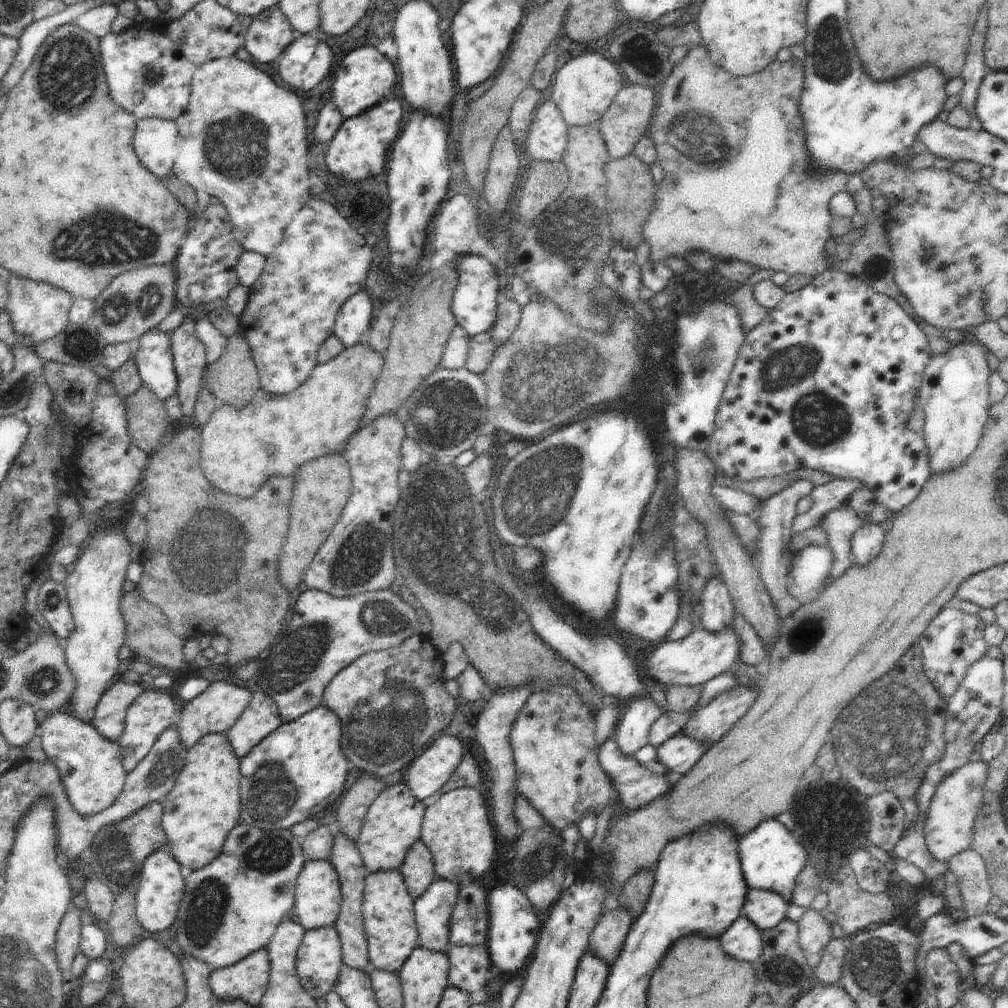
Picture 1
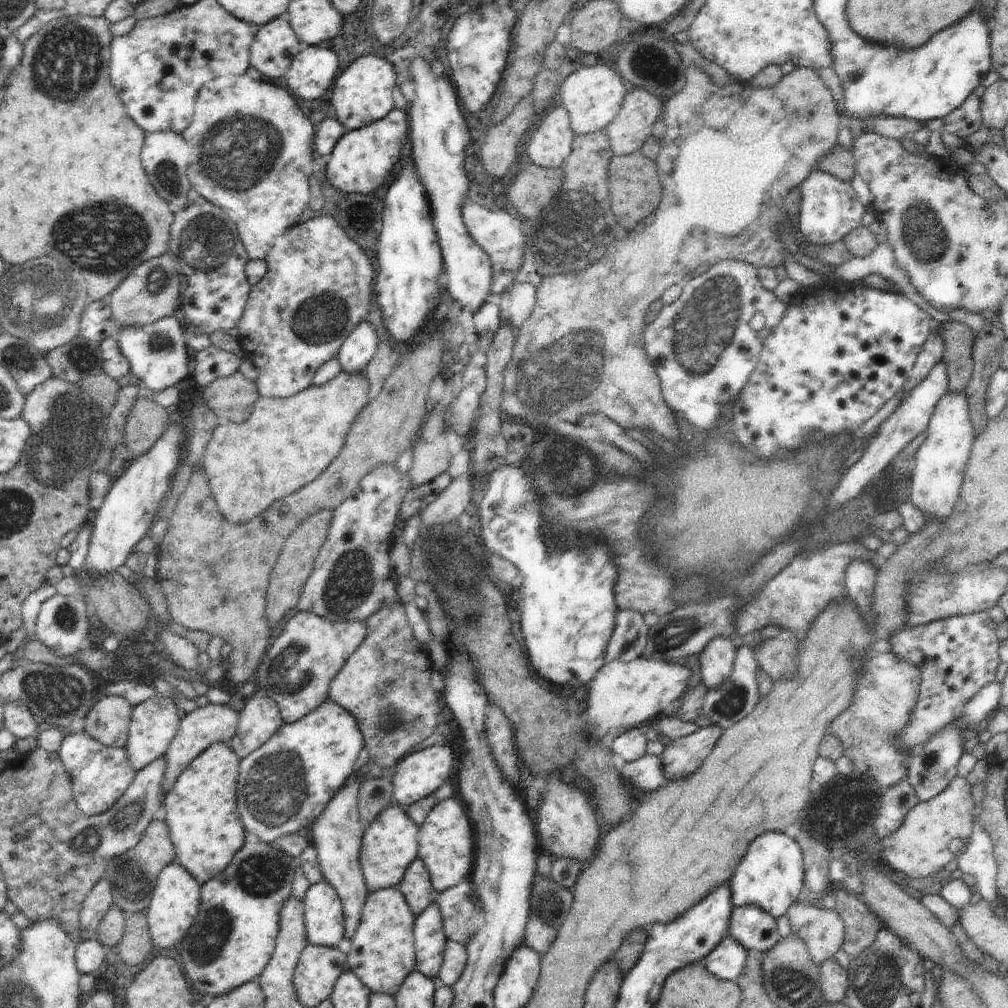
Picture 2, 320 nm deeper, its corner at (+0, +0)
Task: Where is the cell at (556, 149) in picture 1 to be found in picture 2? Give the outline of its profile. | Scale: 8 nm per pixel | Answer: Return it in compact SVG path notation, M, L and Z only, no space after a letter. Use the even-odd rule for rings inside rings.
M559 105L547 115L542 116L542 124L527 145L528 158L530 163L555 169L560 167L572 152L577 134L572 130L568 111L563 105Z

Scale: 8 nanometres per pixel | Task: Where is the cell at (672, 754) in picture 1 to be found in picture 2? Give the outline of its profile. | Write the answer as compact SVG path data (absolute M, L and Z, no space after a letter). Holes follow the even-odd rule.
M644 755L638 760L619 763L622 781L625 778L638 790L654 790L664 780L661 758L655 755Z

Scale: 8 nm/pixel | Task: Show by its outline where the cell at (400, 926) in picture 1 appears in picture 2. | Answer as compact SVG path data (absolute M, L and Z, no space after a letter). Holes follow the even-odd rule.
M397 886L369 893L367 901L363 906L360 924L352 937L351 947L347 953L347 967L350 971L354 971L354 974L358 975L358 978L372 993L394 996L404 979L415 970L414 923L414 913Z

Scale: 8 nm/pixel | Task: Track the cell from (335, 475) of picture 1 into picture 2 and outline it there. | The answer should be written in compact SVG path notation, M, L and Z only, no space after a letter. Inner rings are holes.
M323 510L310 515L302 521L302 524L288 537L277 563L269 578L266 595L266 618L270 630L274 628L282 618L290 616L294 612L302 587L314 570L322 545L325 543L333 510Z

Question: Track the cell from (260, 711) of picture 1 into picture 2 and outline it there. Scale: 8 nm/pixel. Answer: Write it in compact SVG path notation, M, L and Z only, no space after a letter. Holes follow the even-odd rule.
M257 693L256 696L248 700L245 708L240 712L236 734L234 734L234 738L229 740L225 745L229 746L230 750L233 750L241 761L255 750L258 750L267 740L270 740L270 737L283 723L279 715L278 703L263 693Z

